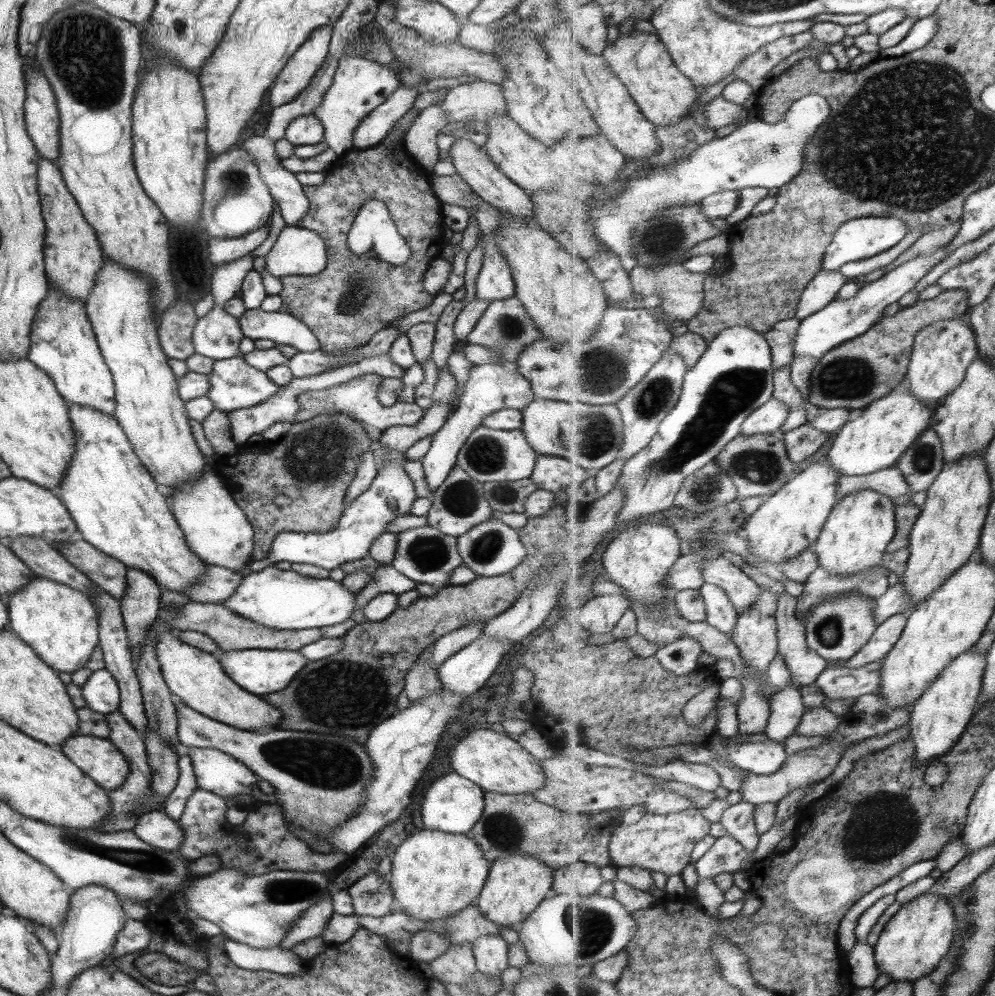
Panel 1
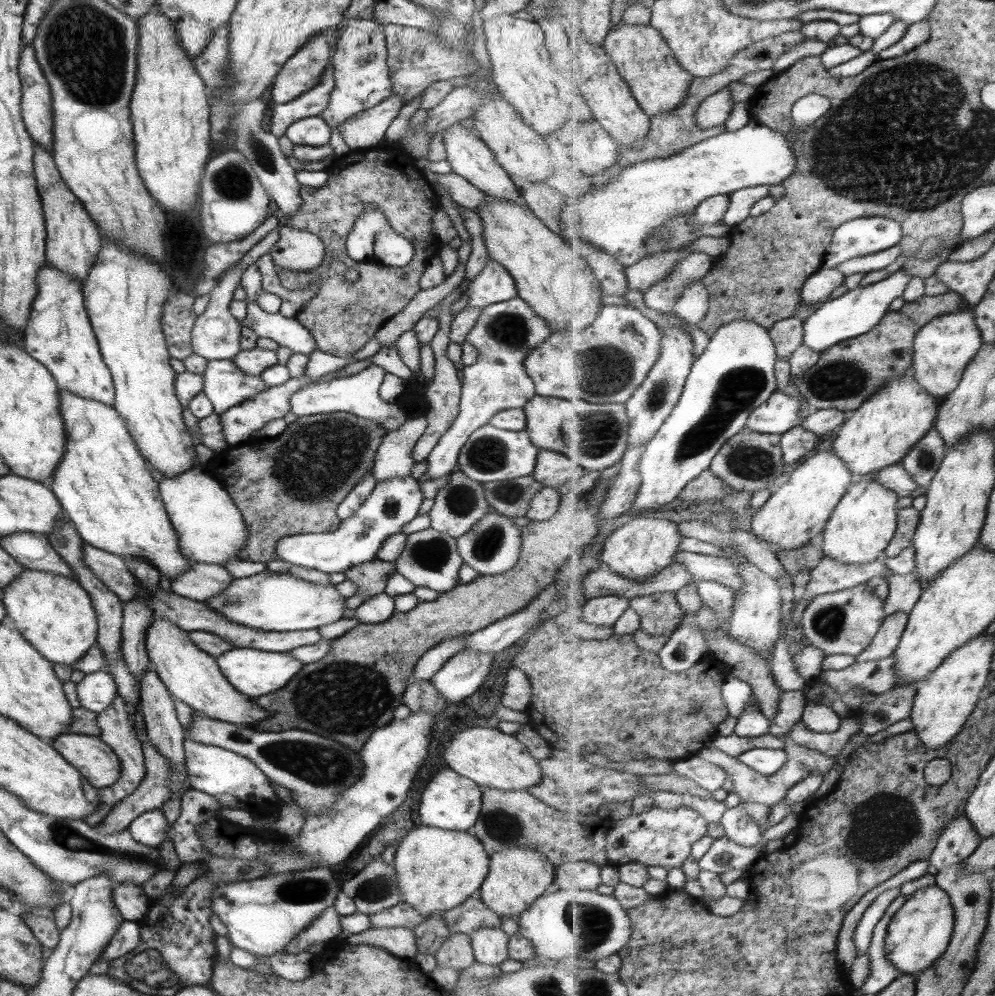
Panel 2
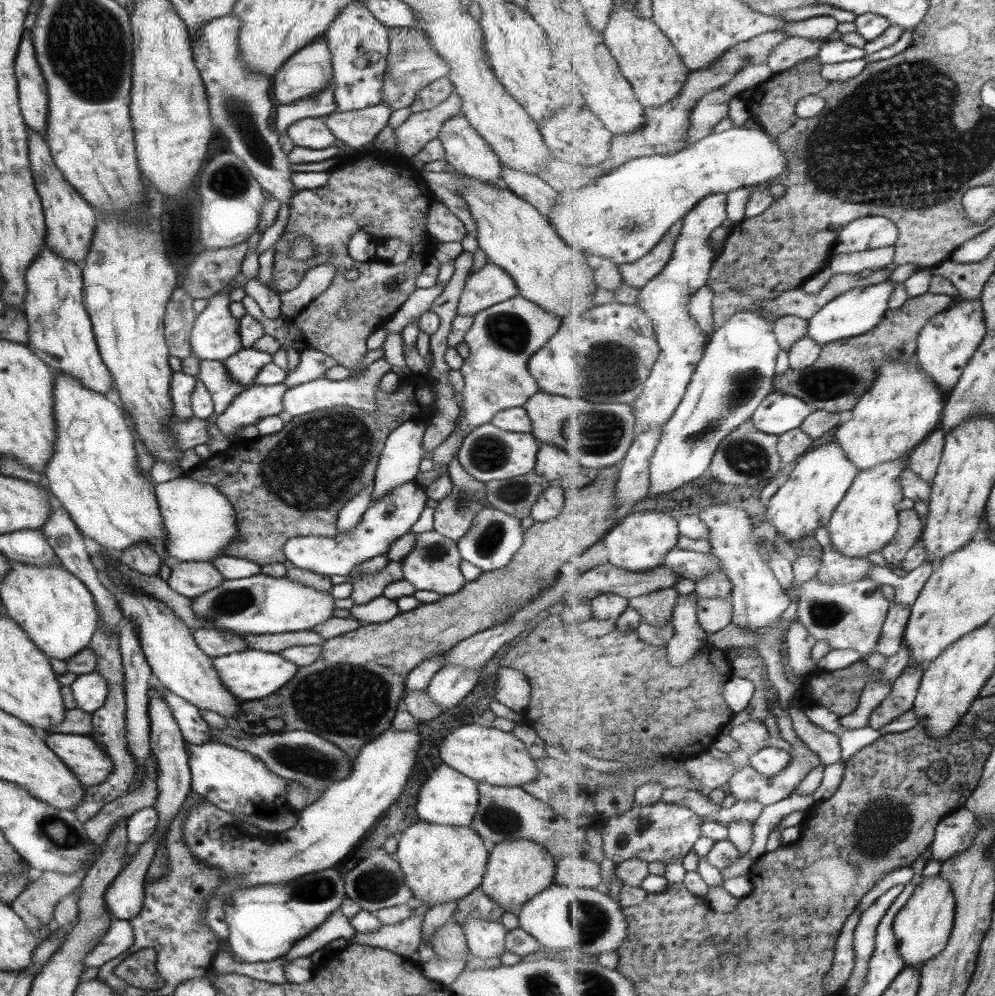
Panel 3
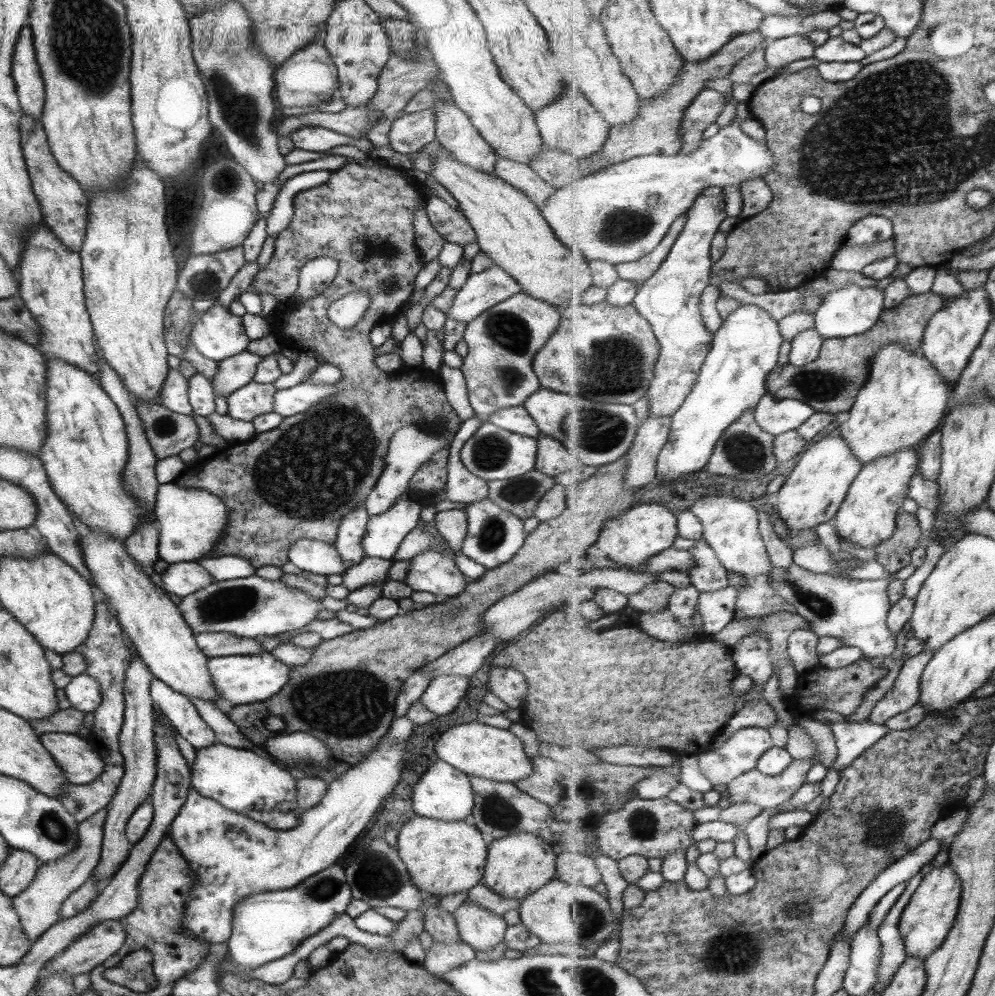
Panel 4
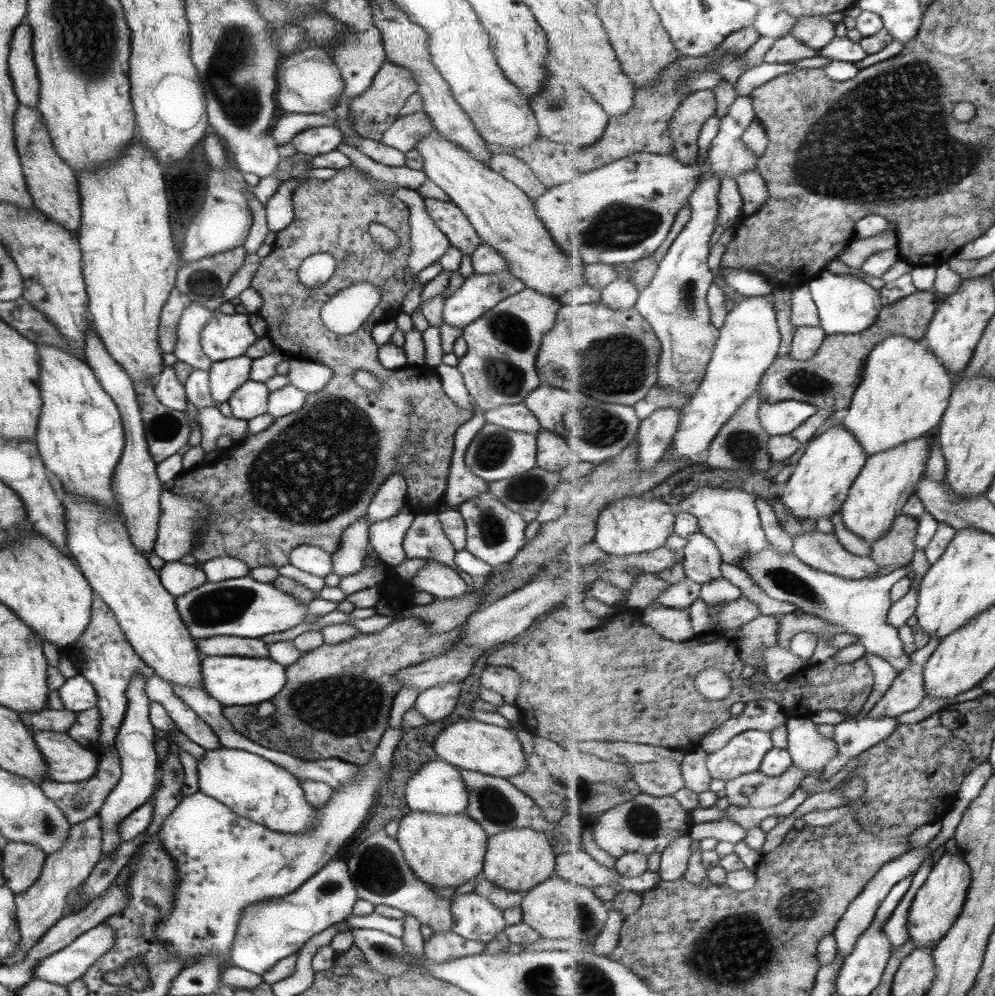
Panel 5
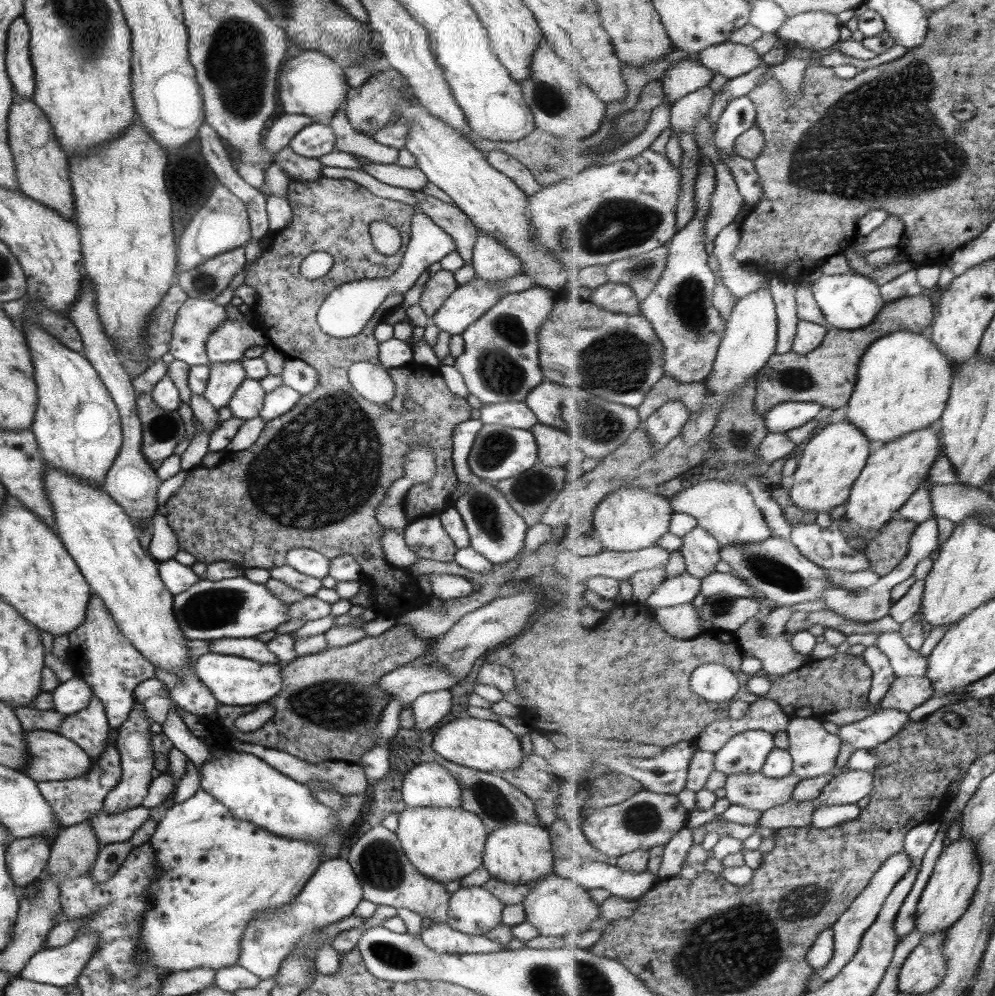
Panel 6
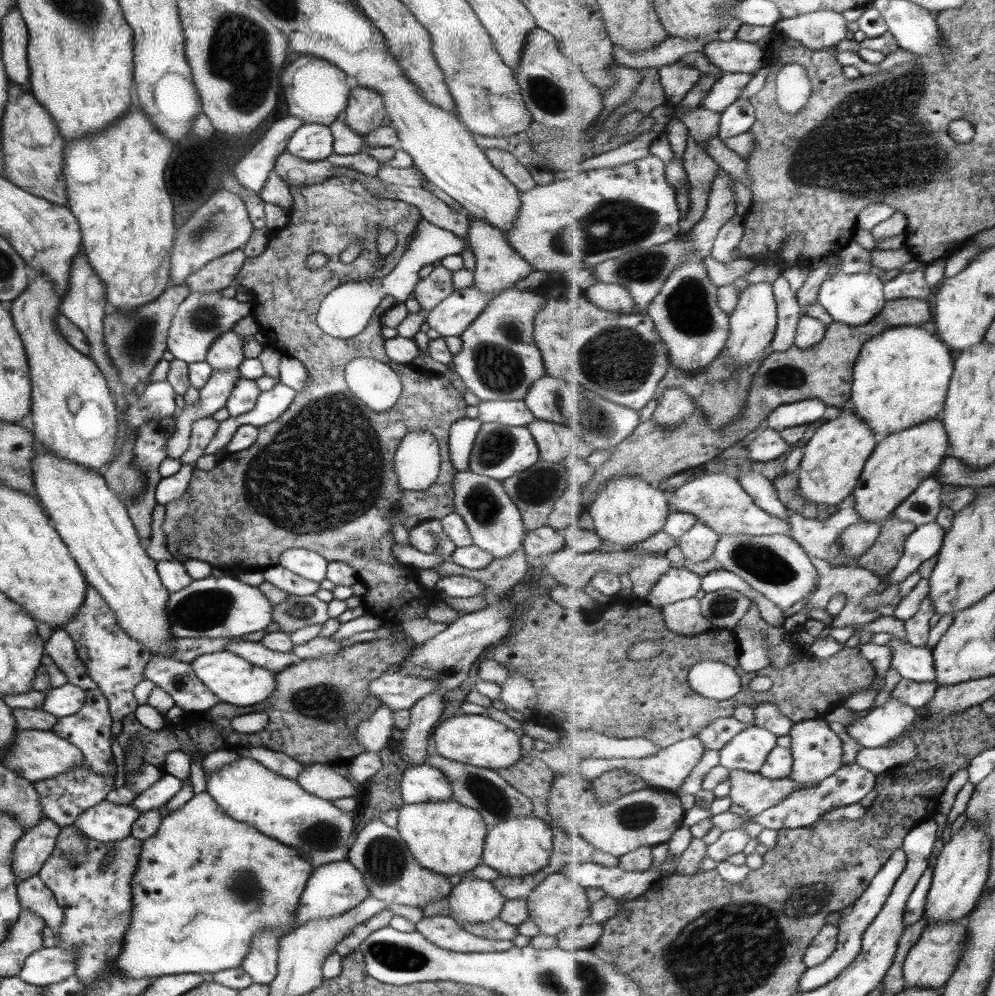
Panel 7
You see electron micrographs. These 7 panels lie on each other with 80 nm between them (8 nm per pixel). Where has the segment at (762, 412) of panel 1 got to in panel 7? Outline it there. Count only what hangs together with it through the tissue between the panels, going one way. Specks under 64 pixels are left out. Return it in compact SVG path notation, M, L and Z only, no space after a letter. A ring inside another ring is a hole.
M808 398L800 402L792 402L779 406L765 421L765 426L774 428L780 433L786 428L799 426L803 422L815 422L823 418L827 410L825 402L818 398Z

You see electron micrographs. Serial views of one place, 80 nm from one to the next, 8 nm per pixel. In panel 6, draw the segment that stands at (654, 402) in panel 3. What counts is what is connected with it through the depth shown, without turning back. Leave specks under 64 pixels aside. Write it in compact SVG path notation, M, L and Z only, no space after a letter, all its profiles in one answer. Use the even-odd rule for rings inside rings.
M763 63L747 74L728 79L723 92L714 96L714 103L710 110L710 116L713 118L712 122L715 127L718 127L718 118L723 114L727 105L736 98L748 96L759 84L759 81L764 78L764 74L770 71L770 67L767 63ZM703 155L701 162L694 192L696 215L670 240L667 270L651 294L640 302L642 314L654 325L666 348L666 374L681 382L703 382L708 378L726 333L727 319L721 316L712 299L719 280L709 267L705 252L705 225L711 213L711 197L715 193L717 172L707 156Z

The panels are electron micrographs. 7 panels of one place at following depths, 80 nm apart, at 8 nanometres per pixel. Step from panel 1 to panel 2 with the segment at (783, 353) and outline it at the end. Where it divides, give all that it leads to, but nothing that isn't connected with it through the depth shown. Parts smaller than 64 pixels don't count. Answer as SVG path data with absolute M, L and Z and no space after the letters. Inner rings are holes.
M804 298L800 300L800 309L798 317L791 317L785 320L779 320L768 329L771 340L776 342L778 358L781 360L790 360L790 356L804 344L804 320L821 309L823 304L806 304Z

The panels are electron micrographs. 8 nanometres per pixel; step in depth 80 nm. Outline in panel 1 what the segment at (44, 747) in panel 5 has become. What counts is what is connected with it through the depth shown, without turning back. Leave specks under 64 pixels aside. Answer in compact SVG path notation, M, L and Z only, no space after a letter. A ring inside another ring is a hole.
M77 734L56 749L106 791L119 788L129 774L126 758L106 739Z

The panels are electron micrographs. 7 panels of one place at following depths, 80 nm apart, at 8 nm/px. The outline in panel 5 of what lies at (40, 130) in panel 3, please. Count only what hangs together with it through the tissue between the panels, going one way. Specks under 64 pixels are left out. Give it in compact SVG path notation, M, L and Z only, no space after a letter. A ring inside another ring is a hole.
M23 21L13 31L7 66L18 104L36 108L40 82L33 62L31 43L30 26Z

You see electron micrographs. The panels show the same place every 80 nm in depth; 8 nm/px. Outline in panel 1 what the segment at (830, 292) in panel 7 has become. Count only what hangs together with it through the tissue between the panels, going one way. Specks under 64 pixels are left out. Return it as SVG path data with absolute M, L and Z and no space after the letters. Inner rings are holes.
M947 247L939 249L935 254L932 254L933 256L913 258L883 278L865 284L853 298L849 300L836 299L821 311L802 319L795 339L795 357L812 356L821 359L840 344L865 335L875 323L883 318L884 312L890 304L898 303L908 292L914 290L918 282L928 276L929 272L947 257L946 249Z

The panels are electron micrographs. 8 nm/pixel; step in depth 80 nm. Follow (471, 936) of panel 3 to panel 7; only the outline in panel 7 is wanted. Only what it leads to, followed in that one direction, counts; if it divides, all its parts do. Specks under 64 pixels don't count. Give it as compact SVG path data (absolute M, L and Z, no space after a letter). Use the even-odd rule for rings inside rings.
M463 876L448 894L448 917L458 925L481 924L498 918L505 898L493 889L491 881Z

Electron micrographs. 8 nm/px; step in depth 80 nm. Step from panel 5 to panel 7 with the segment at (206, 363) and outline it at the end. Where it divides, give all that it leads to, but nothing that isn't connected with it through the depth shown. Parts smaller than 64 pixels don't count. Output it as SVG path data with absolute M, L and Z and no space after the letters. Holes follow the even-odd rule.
M219 291L209 294L189 293L181 301L172 318L166 338L167 350L173 354L174 359L187 364L203 362L211 341L233 328L239 319L251 314L252 305L252 300L239 302L233 298L223 298L219 295Z

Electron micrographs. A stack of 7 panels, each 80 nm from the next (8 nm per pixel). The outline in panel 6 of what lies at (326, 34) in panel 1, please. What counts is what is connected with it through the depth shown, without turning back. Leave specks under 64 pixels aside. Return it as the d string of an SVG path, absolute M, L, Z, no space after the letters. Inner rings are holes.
M304 50L280 66L277 75L279 102L285 114L311 117L313 123L327 123L333 113L345 105L349 90L344 69L335 64L329 56L314 50Z

